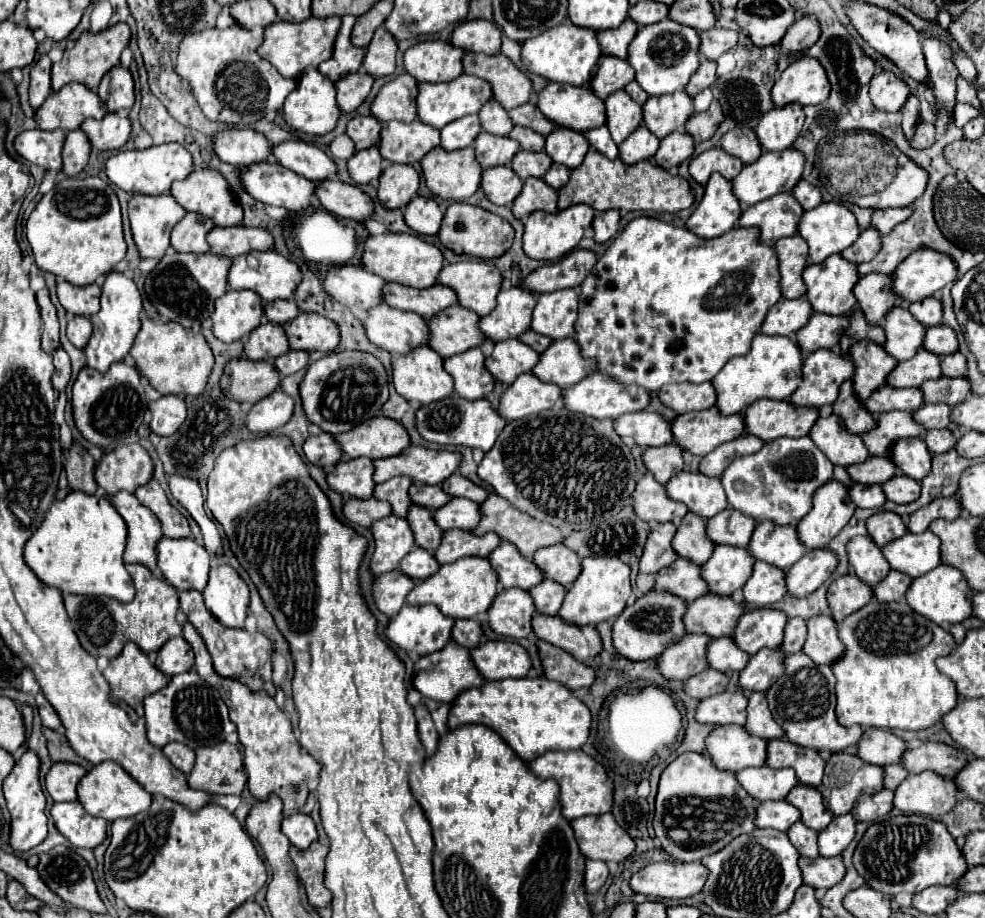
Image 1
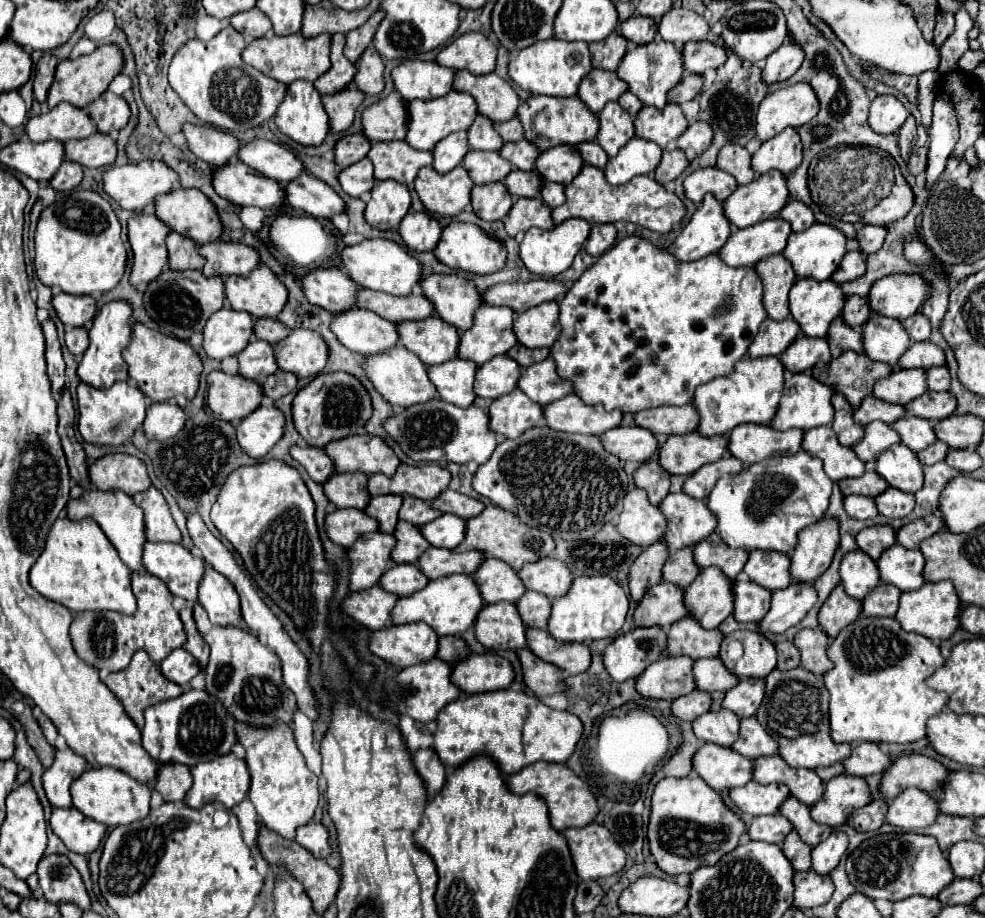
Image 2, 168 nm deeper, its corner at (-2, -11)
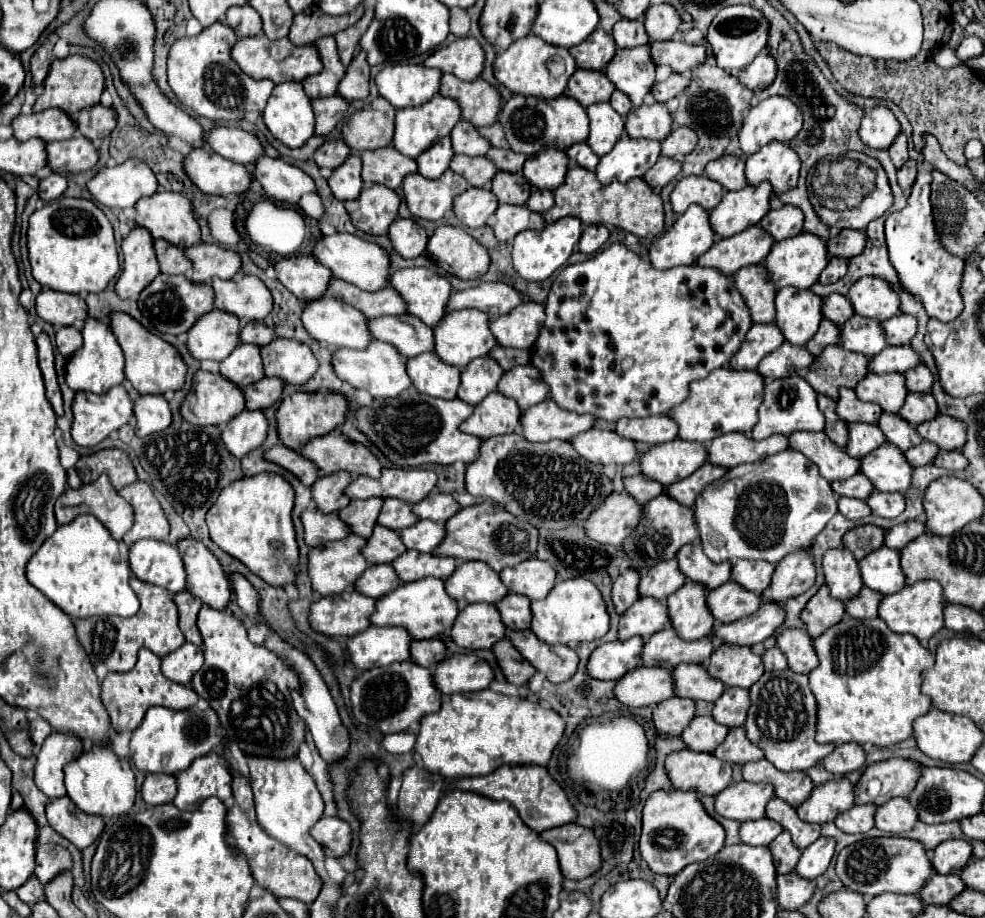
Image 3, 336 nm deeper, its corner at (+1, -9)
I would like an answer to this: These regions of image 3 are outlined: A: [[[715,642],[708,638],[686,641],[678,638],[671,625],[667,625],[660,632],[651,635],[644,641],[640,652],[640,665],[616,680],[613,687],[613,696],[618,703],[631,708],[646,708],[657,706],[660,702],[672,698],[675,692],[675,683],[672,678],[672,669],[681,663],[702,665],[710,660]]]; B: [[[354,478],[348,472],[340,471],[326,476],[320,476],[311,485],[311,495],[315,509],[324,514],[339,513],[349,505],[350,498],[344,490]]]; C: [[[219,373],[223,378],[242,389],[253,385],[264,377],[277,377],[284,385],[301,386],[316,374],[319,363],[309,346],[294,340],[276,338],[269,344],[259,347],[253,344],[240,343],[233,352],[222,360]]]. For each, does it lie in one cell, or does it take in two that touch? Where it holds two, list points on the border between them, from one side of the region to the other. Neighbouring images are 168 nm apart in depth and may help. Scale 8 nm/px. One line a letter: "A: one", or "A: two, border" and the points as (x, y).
A: two, border (640, 665), (661, 665), (671, 669)
B: one
C: two, border (260, 347), (259, 353), (264, 376)

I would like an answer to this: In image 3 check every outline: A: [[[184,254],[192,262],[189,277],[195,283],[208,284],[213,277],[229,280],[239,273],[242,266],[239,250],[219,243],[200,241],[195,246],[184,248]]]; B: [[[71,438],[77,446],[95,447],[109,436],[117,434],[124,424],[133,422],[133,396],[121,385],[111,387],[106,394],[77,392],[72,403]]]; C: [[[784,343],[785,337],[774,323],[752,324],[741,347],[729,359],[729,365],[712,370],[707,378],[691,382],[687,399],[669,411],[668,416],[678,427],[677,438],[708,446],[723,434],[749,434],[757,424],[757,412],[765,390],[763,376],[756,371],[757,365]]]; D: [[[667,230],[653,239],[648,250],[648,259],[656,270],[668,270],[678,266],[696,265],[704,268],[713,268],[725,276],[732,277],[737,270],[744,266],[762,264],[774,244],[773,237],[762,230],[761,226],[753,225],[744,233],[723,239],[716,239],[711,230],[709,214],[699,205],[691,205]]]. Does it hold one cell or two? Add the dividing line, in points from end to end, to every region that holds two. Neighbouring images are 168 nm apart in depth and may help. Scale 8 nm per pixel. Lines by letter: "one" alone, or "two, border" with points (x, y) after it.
A: one
B: one
C: two, border (727, 367), (741, 369), (755, 371)
D: two, border (716, 239), (705, 251), (694, 264)

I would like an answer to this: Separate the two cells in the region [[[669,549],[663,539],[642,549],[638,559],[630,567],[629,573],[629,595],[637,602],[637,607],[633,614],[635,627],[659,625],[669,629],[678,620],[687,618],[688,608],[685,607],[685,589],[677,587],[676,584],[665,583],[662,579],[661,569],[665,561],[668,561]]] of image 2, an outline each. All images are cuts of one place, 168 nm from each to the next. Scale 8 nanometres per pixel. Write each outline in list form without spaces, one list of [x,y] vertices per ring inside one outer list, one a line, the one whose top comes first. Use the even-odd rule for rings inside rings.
[[[663,539],[642,549],[638,559],[630,567],[629,595],[639,603],[647,590],[663,581],[661,569],[668,561],[669,549]]]
[[[665,581],[652,586],[637,603],[633,614],[635,627],[659,625],[669,629],[678,620],[687,618],[684,594],[684,588]]]

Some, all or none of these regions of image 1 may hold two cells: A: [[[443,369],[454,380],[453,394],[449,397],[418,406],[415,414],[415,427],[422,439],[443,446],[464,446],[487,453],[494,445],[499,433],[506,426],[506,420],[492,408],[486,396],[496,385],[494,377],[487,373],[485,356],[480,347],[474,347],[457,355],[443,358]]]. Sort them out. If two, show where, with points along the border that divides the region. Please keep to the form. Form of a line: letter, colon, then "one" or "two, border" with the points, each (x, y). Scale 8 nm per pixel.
A: two, border (453, 394), (456, 393), (466, 399), (485, 398)

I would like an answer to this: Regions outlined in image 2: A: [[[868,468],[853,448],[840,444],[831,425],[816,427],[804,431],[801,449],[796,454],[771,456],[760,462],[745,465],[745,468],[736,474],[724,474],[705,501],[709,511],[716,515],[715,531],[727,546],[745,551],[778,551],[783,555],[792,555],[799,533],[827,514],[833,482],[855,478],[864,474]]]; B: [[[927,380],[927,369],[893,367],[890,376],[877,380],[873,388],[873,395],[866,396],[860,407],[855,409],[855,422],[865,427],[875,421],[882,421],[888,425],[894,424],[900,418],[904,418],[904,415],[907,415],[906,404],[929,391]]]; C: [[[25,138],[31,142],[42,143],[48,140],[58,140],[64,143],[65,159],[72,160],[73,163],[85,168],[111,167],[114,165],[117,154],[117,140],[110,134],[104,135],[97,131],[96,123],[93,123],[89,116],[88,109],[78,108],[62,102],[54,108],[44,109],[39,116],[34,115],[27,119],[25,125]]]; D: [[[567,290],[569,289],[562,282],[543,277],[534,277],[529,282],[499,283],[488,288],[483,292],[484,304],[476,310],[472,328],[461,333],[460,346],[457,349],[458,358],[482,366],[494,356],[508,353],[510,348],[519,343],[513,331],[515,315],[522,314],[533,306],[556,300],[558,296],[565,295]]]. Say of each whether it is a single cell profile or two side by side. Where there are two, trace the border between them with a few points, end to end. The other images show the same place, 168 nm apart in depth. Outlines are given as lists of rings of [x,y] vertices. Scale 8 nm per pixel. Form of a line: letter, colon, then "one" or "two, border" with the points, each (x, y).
A: two, border (801, 449), (817, 458), (822, 464), (824, 473), (833, 481)
B: two, border (873, 396), (892, 403), (898, 403), (905, 407)
C: two, border (97, 131), (86, 137), (68, 139), (64, 143)
D: two, border (484, 303), (506, 305), (515, 314)

